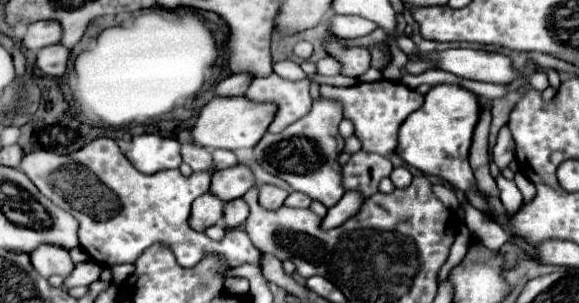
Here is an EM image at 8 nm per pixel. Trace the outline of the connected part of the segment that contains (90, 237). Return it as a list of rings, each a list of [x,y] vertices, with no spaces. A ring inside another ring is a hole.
[[[112,138],[92,140],[68,156],[56,156],[46,150],[30,152],[22,158],[20,170],[46,198],[80,222],[80,244],[100,266],[134,264],[142,252],[154,244],[166,244],[182,268],[194,268],[206,256],[222,258],[230,268],[238,268],[246,262],[260,266],[260,252],[242,228],[226,230],[224,238],[216,242],[188,226],[190,206],[202,192],[208,192],[210,172],[184,178],[180,170],[164,170],[146,176],[122,156],[122,150]]]

